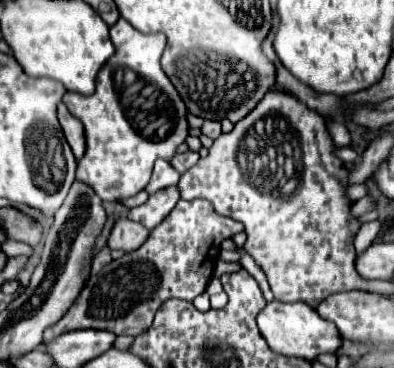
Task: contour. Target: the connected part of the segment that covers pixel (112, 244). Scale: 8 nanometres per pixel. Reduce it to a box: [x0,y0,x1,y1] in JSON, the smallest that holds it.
[107,219,149,253]

